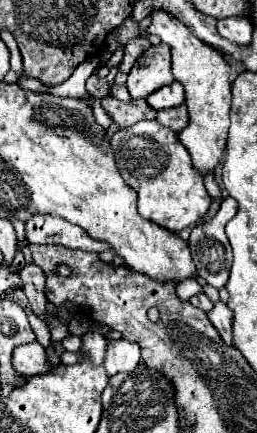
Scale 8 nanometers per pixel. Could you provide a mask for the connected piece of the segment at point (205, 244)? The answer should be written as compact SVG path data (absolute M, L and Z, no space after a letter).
M230 196L224 198L218 214L212 220L192 228L188 240L198 276L202 276L214 288L224 288L230 278L232 248L224 234L224 226L228 220L236 216L236 212L238 212L236 200L232 200Z

